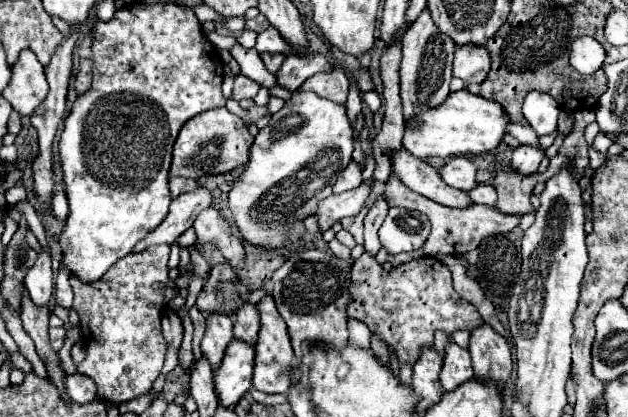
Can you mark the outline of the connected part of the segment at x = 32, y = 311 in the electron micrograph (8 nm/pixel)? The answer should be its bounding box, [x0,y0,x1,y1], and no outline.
[21,288,65,390]

